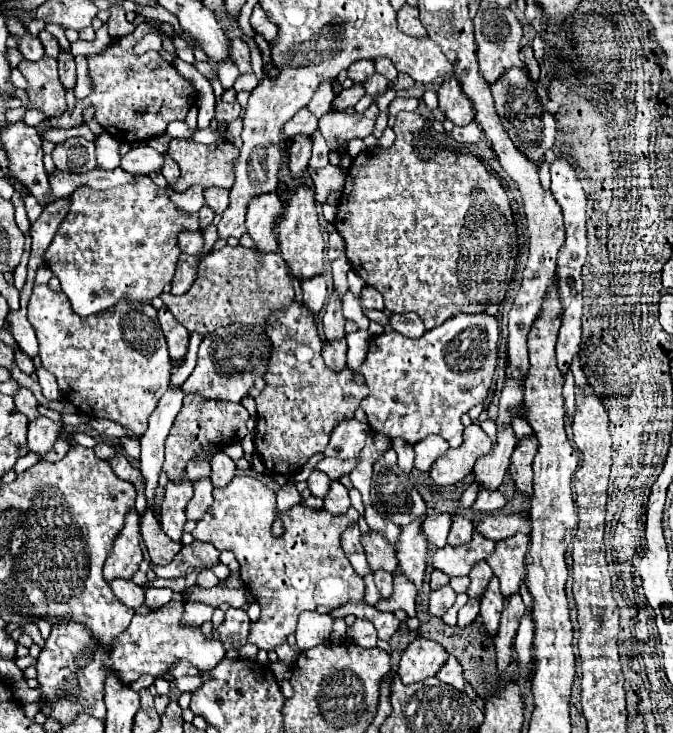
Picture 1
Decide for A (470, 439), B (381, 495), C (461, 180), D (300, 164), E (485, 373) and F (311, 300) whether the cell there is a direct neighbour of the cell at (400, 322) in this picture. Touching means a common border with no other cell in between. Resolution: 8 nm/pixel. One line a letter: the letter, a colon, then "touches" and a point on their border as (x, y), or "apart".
A: apart
B: apart
C: touches (414, 313)
D: apart
E: touches (408, 336)
F: apart

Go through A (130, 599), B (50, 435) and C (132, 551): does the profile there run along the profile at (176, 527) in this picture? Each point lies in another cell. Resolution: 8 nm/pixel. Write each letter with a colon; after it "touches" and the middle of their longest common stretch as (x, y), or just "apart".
A: apart
B: apart
C: apart

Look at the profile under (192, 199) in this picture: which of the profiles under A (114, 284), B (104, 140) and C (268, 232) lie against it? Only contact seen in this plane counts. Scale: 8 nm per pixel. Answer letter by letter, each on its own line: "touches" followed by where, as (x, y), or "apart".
A: touches (176, 206)
B: apart
C: apart

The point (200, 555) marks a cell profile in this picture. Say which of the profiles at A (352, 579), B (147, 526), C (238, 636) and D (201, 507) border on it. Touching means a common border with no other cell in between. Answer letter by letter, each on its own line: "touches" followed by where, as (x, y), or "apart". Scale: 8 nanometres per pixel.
A: touches (210, 543)
B: touches (170, 562)
C: apart
D: apart

